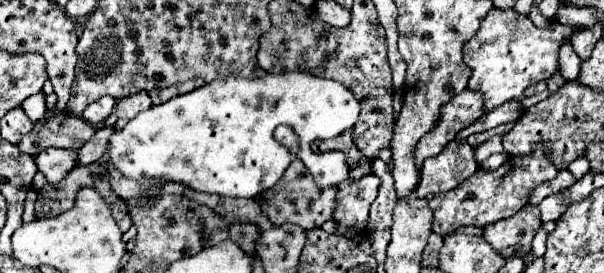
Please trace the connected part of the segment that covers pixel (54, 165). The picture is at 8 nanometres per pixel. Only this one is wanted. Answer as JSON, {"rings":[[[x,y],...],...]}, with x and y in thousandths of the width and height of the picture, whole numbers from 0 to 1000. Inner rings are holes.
{"rings":[[[78,542],[58,571],[58,593],[61,593],[61,615],[75,637],[78,667],[98,674],[127,608],[127,557],[101,549],[101,542]]]}

